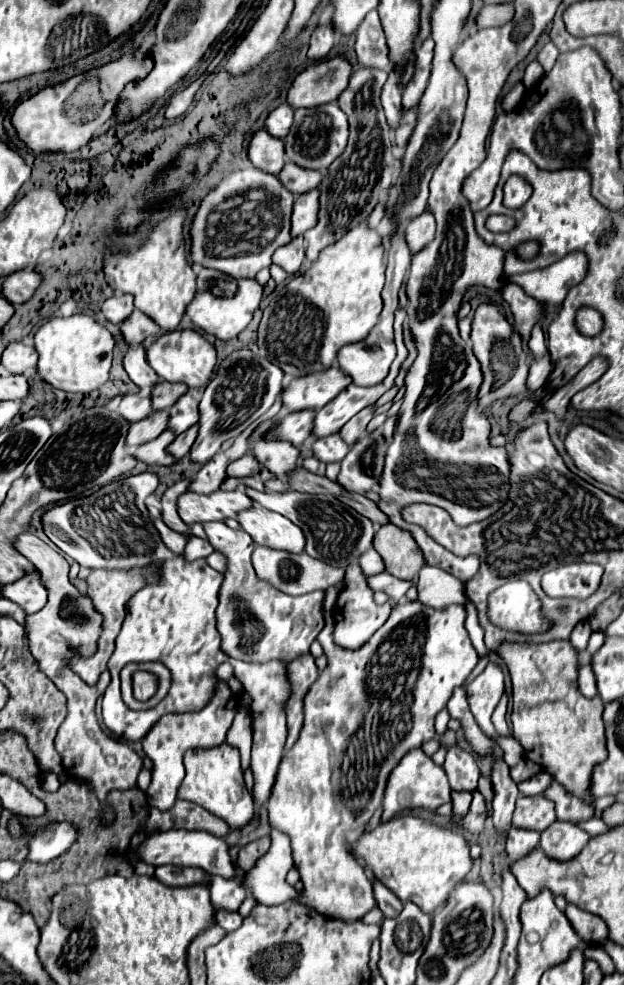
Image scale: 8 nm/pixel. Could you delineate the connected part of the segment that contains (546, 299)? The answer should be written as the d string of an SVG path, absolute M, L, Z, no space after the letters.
M570 253L546 269L514 275L512 281L518 283L542 307L554 309L564 301L568 289L584 279L586 267L588 259L582 253Z

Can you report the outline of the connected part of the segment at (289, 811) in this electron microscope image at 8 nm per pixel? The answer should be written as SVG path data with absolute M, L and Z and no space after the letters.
M408 601L404 605L394 605L392 609L392 615L388 617L388 621L368 639L368 643L364 643L360 649L356 651L350 651L350 649L342 649L338 645L334 645L333 640L333 616L329 616L326 619L326 624L323 630L318 635L317 639L322 643L324 647L324 655L328 657L328 665L326 669L320 673L320 677L314 681L314 685L310 687L310 691L306 693L306 699L304 699L304 727L300 731L300 737L298 741L294 743L294 747L290 751L284 753L282 761L280 761L280 767L278 767L278 775L276 775L276 783L272 787L272 793L270 793L270 799L268 799L268 817L270 817L270 825L278 831L282 831L284 835L290 837L292 841L292 855L294 855L294 865L300 873L300 881L304 885L302 889L302 895L298 899L300 905L306 905L310 907L312 911L318 911L320 915L326 915L326 917L340 917L340 919L350 919L350 921L358 921L362 919L372 907L374 907L374 893L372 893L372 883L370 879L366 877L366 871L364 867L350 855L348 851L348 843L346 843L346 837L344 833L348 829L356 829L360 825L368 825L370 817L374 815L374 811L382 805L382 799L384 799L384 789L386 789L386 779L390 777L390 771L400 763L402 755L406 755L408 751L416 749L416 747L422 747L426 741L430 741L434 737L434 717L440 709L446 707L454 687L460 687L464 683L464 679L470 675L470 671L476 667L478 663L478 655L472 647L472 641L468 637L468 631L466 631L466 611L462 605L448 605L446 609L432 609L432 607L426 607L422 605L420 601Z

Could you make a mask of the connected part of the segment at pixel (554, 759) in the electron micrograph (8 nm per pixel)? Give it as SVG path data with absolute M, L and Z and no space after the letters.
M504 641L496 649L496 655L504 659L512 677L512 735L524 747L524 757L544 765L566 791L592 801L588 795L592 767L606 759L606 737L602 723L600 697L586 699L576 687L578 655L568 641L552 643L516 643Z

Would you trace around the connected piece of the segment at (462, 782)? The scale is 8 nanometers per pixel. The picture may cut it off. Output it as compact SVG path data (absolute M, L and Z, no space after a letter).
M460 747L448 749L444 771L446 771L450 787L454 791L470 791L472 793L478 787L480 769L474 761L474 755L468 751L462 751Z

